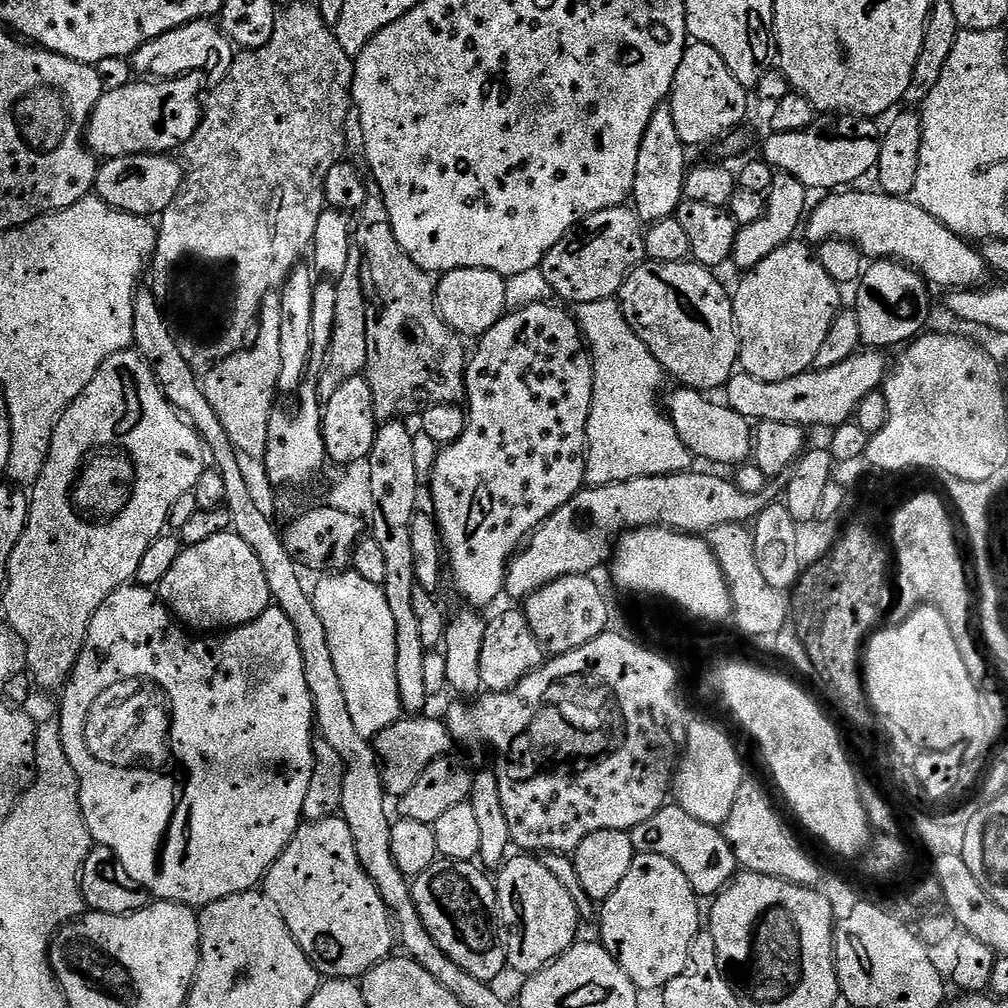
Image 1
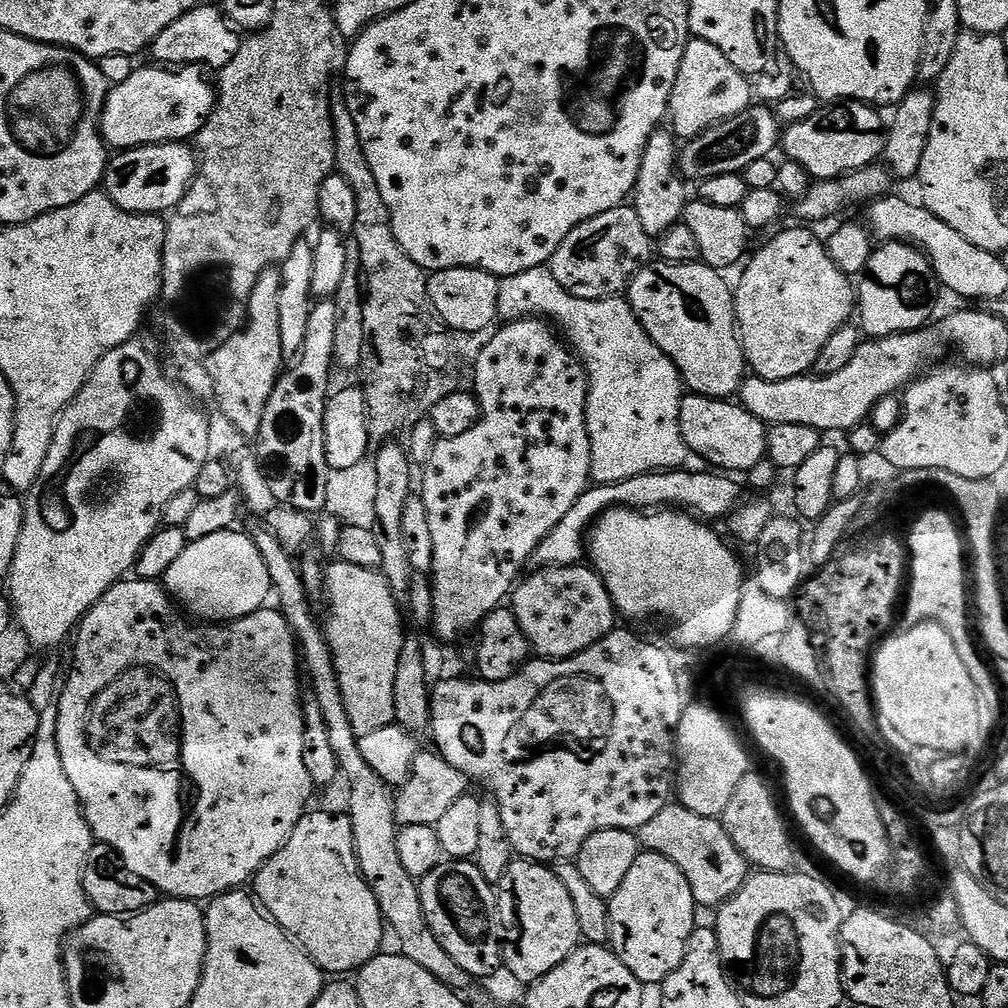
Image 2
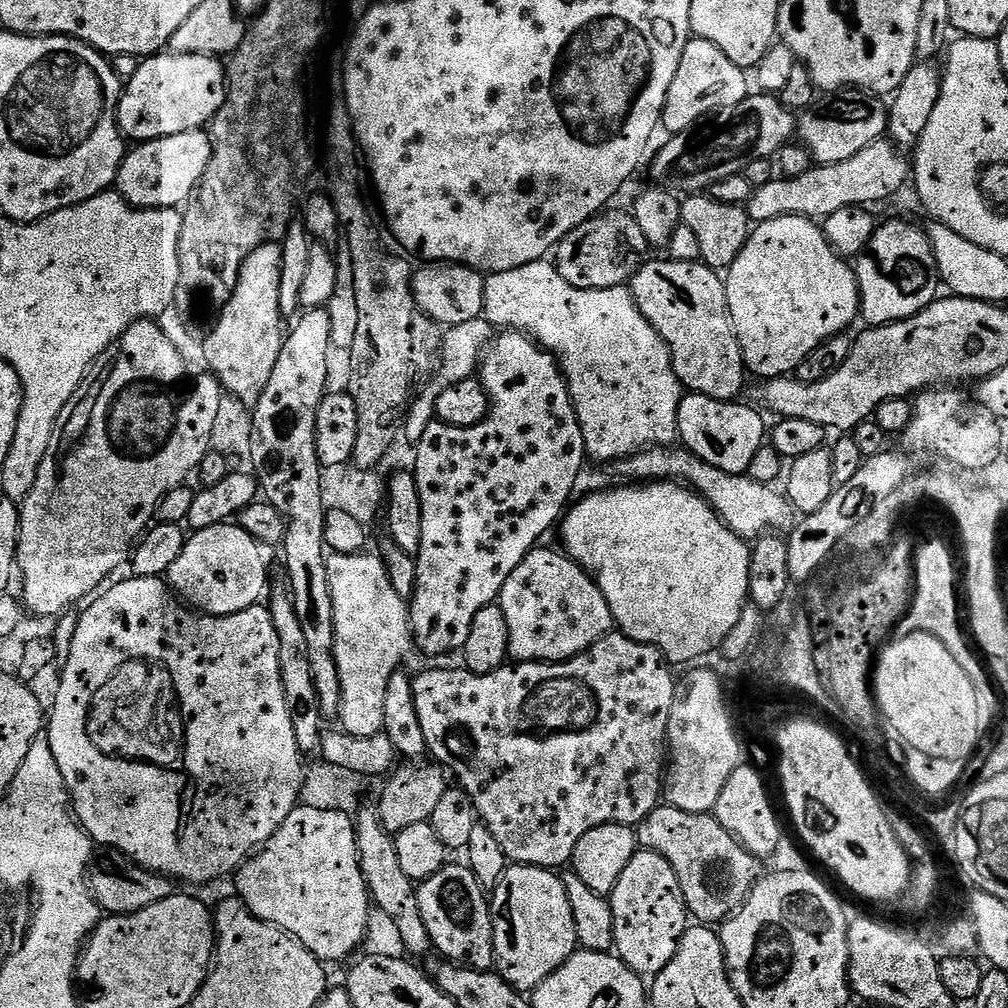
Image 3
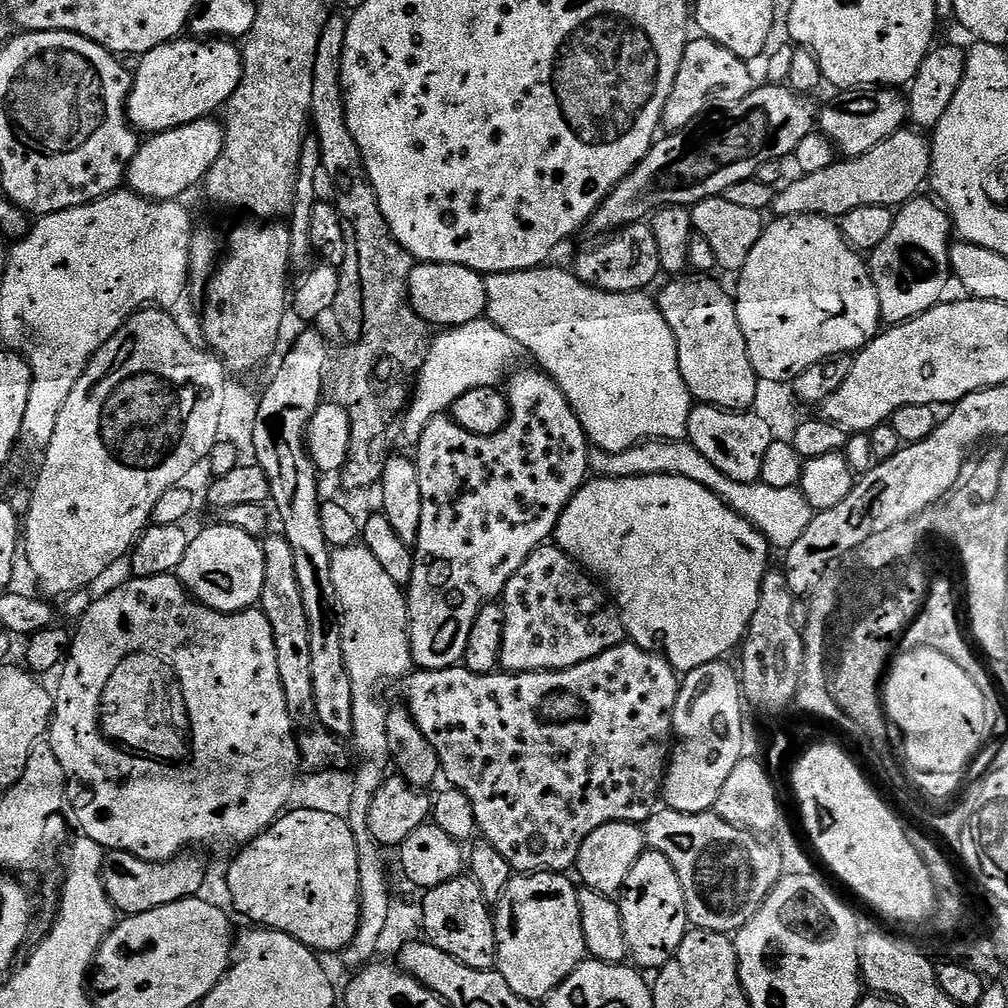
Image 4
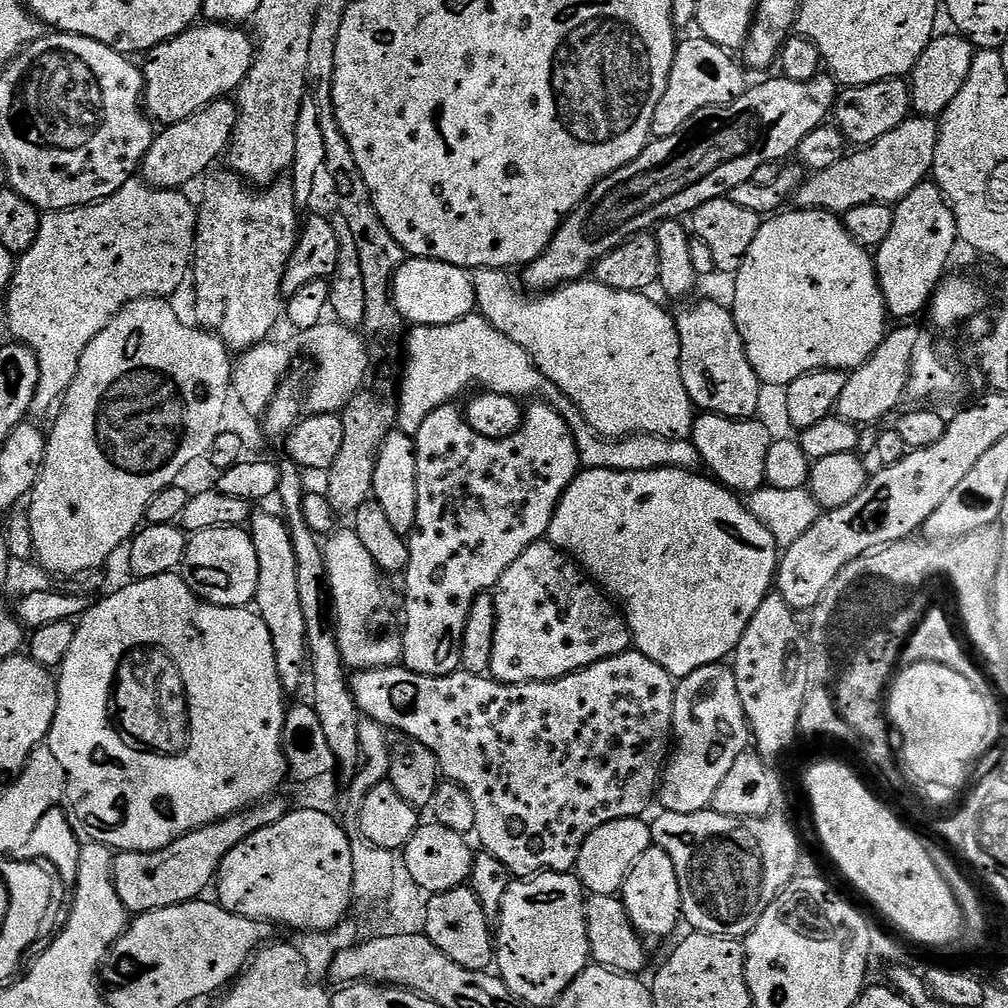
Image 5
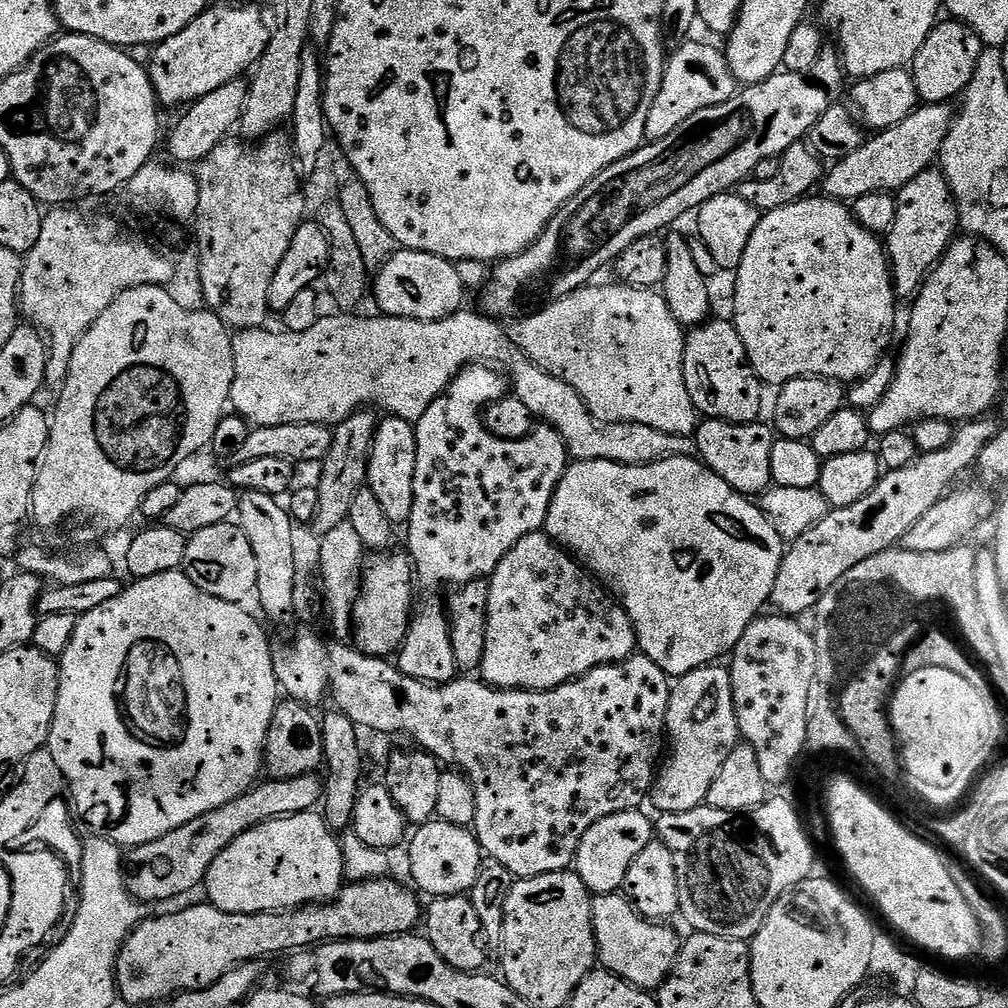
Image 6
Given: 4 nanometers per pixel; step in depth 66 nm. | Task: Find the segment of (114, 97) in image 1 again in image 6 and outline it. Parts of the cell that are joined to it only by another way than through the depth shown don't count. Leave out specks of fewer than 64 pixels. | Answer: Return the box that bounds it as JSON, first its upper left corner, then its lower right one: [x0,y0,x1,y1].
[147,4,270,105]

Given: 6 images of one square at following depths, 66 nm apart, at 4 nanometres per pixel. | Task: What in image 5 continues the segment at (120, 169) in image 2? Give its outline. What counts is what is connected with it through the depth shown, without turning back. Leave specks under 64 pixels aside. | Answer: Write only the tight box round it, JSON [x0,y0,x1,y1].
[141,98,239,189]

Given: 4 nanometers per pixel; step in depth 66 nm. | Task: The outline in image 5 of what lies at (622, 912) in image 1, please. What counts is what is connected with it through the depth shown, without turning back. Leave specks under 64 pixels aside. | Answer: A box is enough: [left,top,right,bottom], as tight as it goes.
[622,846,682,937]

